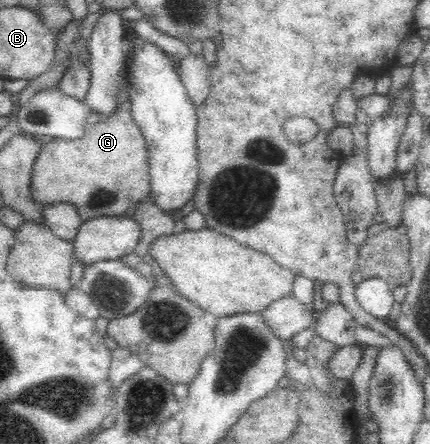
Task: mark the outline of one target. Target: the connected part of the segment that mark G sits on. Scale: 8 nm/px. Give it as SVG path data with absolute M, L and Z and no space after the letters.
M123 64L121 76L117 109L111 115L102 115L89 108L82 138L53 138L42 144L30 182L32 199L38 206L68 202L76 206L80 217L86 221L125 215L131 212L133 205L146 199L151 185L148 151L144 135L130 114L128 65Z

